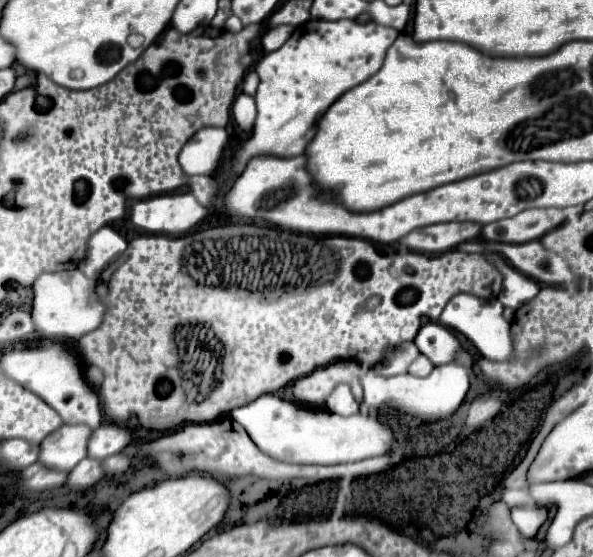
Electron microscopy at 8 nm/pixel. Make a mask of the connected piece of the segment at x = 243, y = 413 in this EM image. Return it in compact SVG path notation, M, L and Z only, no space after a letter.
M272 394L260 396L258 400L244 404L232 412L232 418L244 426L252 442L268 456L284 462L294 464L346 464L346 462L360 462L374 456L384 456L394 448L394 430L388 422L380 422L374 416L354 414L354 416L340 416L328 410L314 410L314 408L302 408L300 404L280 400Z

